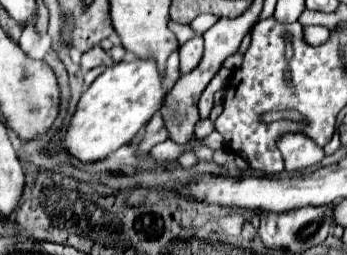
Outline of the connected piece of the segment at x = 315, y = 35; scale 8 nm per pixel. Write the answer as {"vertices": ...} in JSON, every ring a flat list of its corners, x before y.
{"vertices":[[305,27,303,29,304,41,312,46,319,46,325,43,327,37,329,37,329,29,327,27]]}

